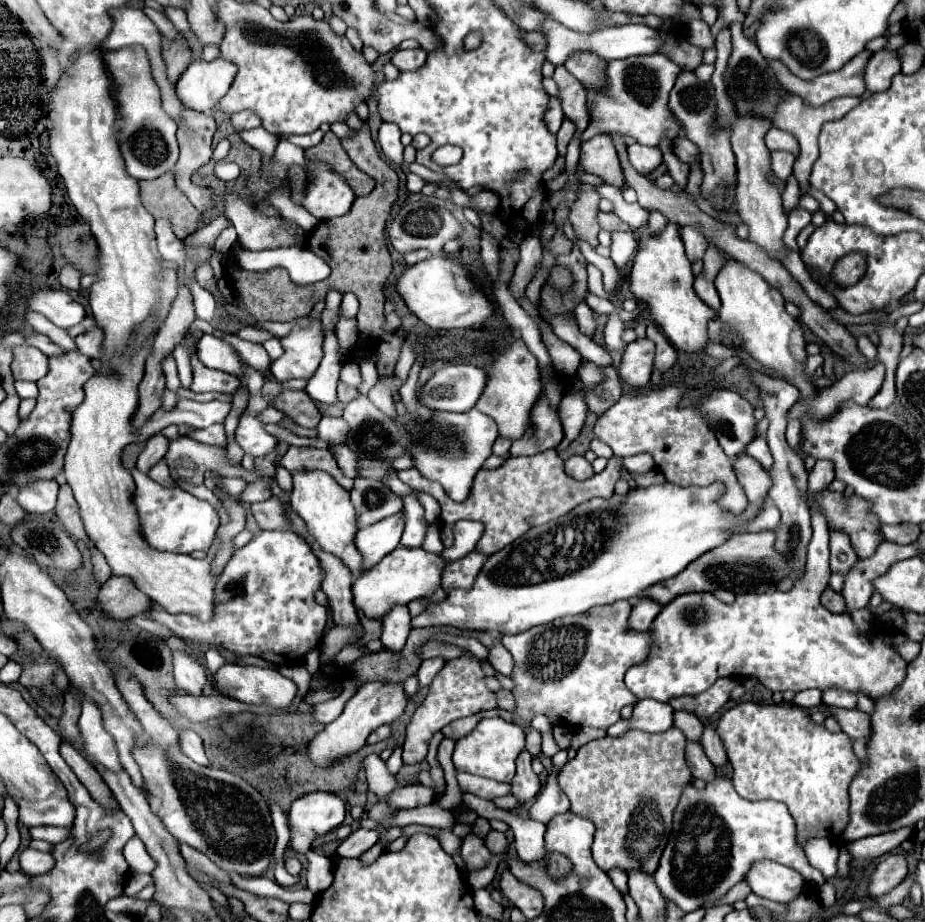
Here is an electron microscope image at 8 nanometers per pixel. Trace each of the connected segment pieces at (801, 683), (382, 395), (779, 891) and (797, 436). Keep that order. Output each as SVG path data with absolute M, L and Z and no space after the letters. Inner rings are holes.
M813 503L811 507L811 527L813 527L813 537L809 541L809 547L807 547L807 573L805 573L805 579L803 581L797 581L795 587L791 591L767 591L767 593L745 593L745 595L737 595L735 603L727 605L723 601L719 601L713 593L687 593L687 595L679 595L677 599L673 599L671 603L667 603L663 607L663 611L657 615L657 619L653 621L653 637L655 637L655 647L651 649L651 655L645 663L639 663L639 665L633 665L627 675L625 675L625 685L629 687L629 691L637 697L637 699L655 699L655 701L669 701L673 697L681 697L681 695L697 695L697 693L703 693L707 691L719 677L735 677L735 675L743 675L743 677L751 677L755 675L769 691L777 693L777 691L805 691L805 689L827 689L827 687L841 687L841 689L847 689L847 691L859 691L863 689L869 697L877 697L877 695L887 695L889 691L893 691L901 679L905 677L905 667L907 667L907 661L899 657L899 653L889 647L885 643L885 635L887 635L887 629L885 627L871 627L871 631L867 631L867 635L859 635L857 629L855 629L855 623L853 619L847 615L847 612L841 613L841 615L835 615L831 611L827 611L821 603L819 603L819 595L823 593L823 589L827 587L829 583L829 527L827 527L827 521L825 521L825 515L821 513L819 505Z
M394 376L381 378L381 380L379 380L378 383L369 391L368 397L379 410L390 418L395 419L397 417L397 413L392 393L399 391L404 384L404 381L393 377Z
M775 861L755 863L745 881L757 897L777 903L791 903L791 899L801 895L803 887L807 887L807 881L795 869Z
M789 419L789 425L787 425L787 441L793 449L799 447L801 443L801 423L799 419Z

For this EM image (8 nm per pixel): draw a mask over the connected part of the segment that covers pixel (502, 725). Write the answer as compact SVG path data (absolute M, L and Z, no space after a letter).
M501 717L481 719L465 739L459 739L455 743L453 763L459 771L511 783L511 779L515 777L515 759L523 749L525 749L525 733L521 731L521 727L511 725Z

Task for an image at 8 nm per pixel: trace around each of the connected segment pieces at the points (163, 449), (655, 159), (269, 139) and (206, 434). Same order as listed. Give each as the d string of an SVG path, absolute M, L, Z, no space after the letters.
M161 433L153 435L151 439L147 439L145 449L141 451L141 455L139 455L139 459L137 459L137 469L143 471L143 473L149 473L149 469L151 469L157 461L161 461L163 455L167 453L167 445L169 445L169 443L167 443L167 437L161 435Z
M629 145L629 161L631 165L641 173L641 175L649 175L653 173L661 163L663 163L663 155L659 151L659 147L647 147L647 145Z
M257 127L257 129L251 129L251 131L243 131L239 135L241 135L241 139L245 143L249 143L251 147L255 147L255 149L259 149L263 153L263 167L269 165L269 159L273 157L275 147L279 143L277 137L267 133L267 131L263 131L263 127Z
M211 425L207 429L195 429L195 431L189 433L189 437L197 439L201 443L207 443L207 445L215 445L219 449L225 449L225 445L227 445L223 425Z

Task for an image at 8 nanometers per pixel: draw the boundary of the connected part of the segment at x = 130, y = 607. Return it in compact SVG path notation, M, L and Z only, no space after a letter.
M111 577L99 589L97 609L111 619L131 619L151 609L151 599L143 595L129 577Z

